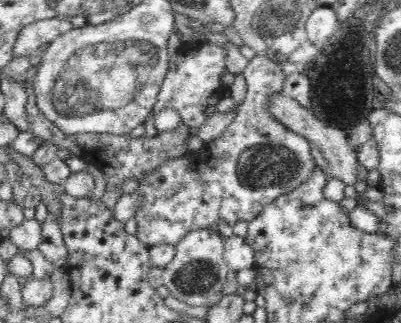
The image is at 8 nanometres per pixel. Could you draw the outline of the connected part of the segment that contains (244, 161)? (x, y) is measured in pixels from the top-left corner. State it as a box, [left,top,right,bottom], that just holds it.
[133,53,318,247]

